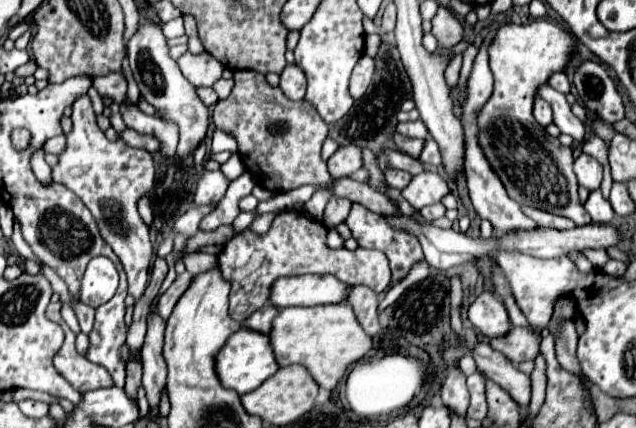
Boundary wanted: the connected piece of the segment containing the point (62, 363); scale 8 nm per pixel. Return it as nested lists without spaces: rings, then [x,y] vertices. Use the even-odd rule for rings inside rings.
[[[60,302],[56,304],[50,304],[46,308],[46,318],[50,318],[52,322],[60,324],[66,332],[66,342],[64,346],[60,348],[60,352],[54,356],[54,366],[58,370],[60,376],[64,376],[78,392],[88,392],[88,390],[96,390],[96,388],[110,388],[114,386],[110,374],[98,366],[98,364],[92,364],[90,360],[86,360],[84,356],[80,356],[76,352],[76,334],[68,328],[68,324],[62,320],[60,316]]]

